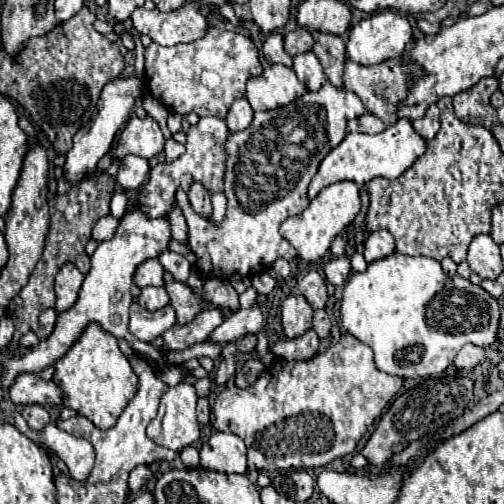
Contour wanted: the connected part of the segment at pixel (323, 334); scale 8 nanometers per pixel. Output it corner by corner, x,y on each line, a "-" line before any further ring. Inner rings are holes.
317,309
313,315
313,329
319,335
319,339
327,339
331,333
331,319
325,313
325,309

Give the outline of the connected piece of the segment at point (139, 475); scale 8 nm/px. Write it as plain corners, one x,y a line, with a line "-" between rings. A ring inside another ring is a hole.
141,465
141,467
135,467
133,471
131,471
131,475
129,475
129,481
127,481
127,485
129,485
129,489
133,491
133,493
137,493
149,479
153,477
153,473
151,473
151,469
149,467
145,467
145,465

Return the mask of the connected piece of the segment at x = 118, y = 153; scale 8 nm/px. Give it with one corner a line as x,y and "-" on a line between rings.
131,117
129,123
125,125
123,133
119,135
119,145
115,149
115,159
127,157
127,155
139,155
143,159
153,159
157,153
163,151
165,137
159,129
159,125
151,119
139,119

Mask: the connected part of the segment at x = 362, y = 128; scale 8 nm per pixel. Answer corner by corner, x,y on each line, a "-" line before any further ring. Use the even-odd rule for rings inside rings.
371,113
349,121
346,128
346,130
370,135
381,133
383,129
385,129
385,123
381,119
377,119
375,115
371,115
-
355,122
358,124
355,124

